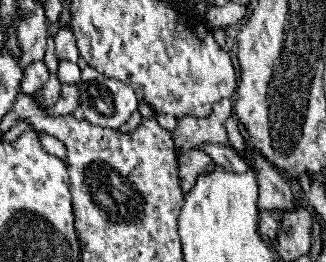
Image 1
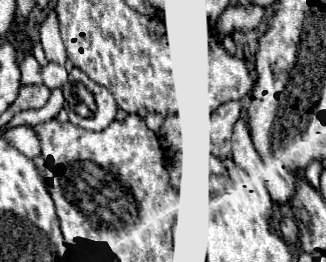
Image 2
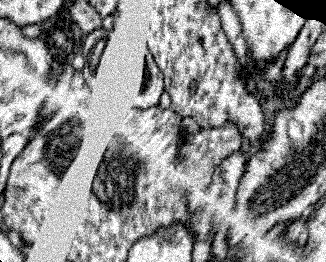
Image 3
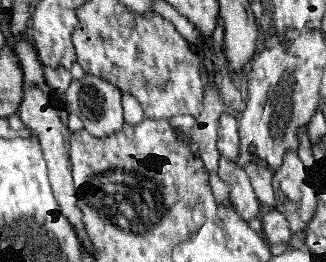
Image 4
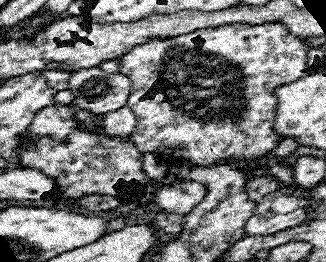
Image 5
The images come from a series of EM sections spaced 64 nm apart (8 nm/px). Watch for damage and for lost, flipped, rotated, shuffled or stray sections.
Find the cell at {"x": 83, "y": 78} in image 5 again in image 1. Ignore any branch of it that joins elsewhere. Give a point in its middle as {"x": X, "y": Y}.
{"x": 106, "y": 103}

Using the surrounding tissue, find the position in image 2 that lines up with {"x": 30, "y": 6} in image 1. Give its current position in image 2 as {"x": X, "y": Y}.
{"x": 21, "y": 9}

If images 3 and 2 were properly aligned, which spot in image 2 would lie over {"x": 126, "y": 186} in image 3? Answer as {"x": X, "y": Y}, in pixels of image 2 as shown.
{"x": 134, "y": 204}

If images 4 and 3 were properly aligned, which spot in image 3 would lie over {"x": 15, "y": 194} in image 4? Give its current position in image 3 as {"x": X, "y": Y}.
{"x": 2, "y": 105}

